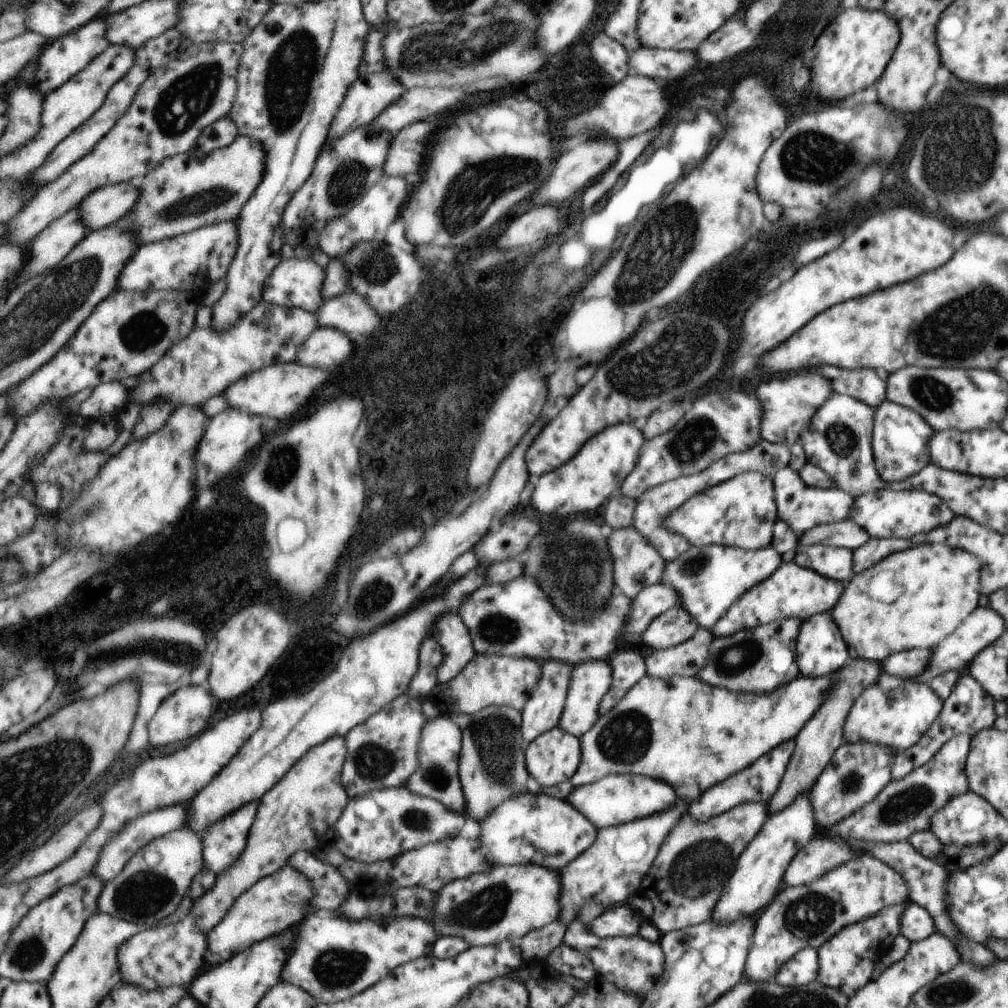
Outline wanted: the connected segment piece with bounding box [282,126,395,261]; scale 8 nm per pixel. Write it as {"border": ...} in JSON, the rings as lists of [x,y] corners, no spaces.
{"border":[[[369,126],[349,132],[345,138],[339,138],[333,144],[324,144],[322,153],[314,166],[314,173],[306,184],[294,194],[293,200],[287,205],[285,214],[285,244],[282,248],[282,261],[294,259],[296,256],[303,259],[313,258],[313,254],[320,248],[320,234],[326,226],[337,217],[347,214],[357,203],[361,202],[364,194],[385,176],[385,166],[388,153],[395,135],[381,131],[379,134],[369,134]]]}

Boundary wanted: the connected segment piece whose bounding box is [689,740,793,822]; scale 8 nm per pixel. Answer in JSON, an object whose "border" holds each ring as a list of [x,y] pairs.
{"border":[[[793,740],[783,742],[783,746],[779,746],[779,750],[771,750],[771,754],[764,754],[763,758],[759,758],[759,762],[755,762],[755,766],[747,766],[747,770],[733,774],[723,784],[719,782],[719,786],[713,786],[711,790],[707,790],[707,794],[703,794],[703,798],[699,798],[699,802],[689,804],[691,806],[689,816],[699,820],[699,822],[705,822],[711,816],[727,812],[735,804],[743,805],[743,802],[765,802],[765,800],[769,800],[769,796],[777,790],[779,778],[785,772],[785,766],[787,766],[787,760],[791,758],[791,752],[793,752]]]}

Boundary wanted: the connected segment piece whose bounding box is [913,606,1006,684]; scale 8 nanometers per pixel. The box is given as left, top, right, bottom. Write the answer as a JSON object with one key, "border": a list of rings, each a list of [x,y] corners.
{"border":[[[991,607],[974,609],[971,612],[971,618],[967,618],[967,622],[961,622],[949,637],[945,637],[942,642],[934,646],[927,670],[919,678],[913,679],[913,681],[929,684],[935,677],[947,671],[963,672],[971,662],[971,659],[980,650],[983,650],[983,647],[995,642],[1005,630],[1006,626],[1001,615],[996,613]]]}

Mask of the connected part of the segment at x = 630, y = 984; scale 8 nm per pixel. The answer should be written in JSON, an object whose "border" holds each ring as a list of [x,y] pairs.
{"border":[[[575,919],[566,926],[562,942],[570,949],[583,953],[591,961],[597,976],[619,986],[619,990],[623,992],[635,992],[639,996],[645,996],[653,988],[655,980],[661,976],[663,954],[659,950],[659,944],[652,943],[640,935],[599,938],[586,924]]]}

